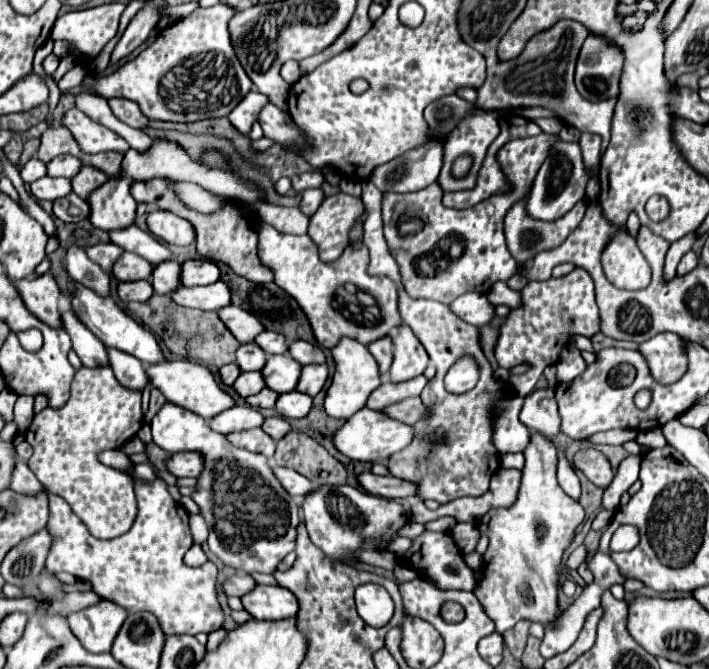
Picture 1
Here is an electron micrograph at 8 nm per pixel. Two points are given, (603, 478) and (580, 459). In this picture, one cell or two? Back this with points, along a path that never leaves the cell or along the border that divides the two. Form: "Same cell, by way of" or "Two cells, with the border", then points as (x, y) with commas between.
Same cell, by way of (593, 470)

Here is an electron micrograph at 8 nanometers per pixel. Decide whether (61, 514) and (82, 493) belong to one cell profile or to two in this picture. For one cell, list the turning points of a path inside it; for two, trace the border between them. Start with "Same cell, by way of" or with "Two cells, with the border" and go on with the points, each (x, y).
Two cells, with the border (49, 494), (62, 496), (74, 511), (74, 514), (82, 519), (82, 522), (84, 522), (85, 527), (88, 527), (92, 536), (102, 540), (115, 538)

